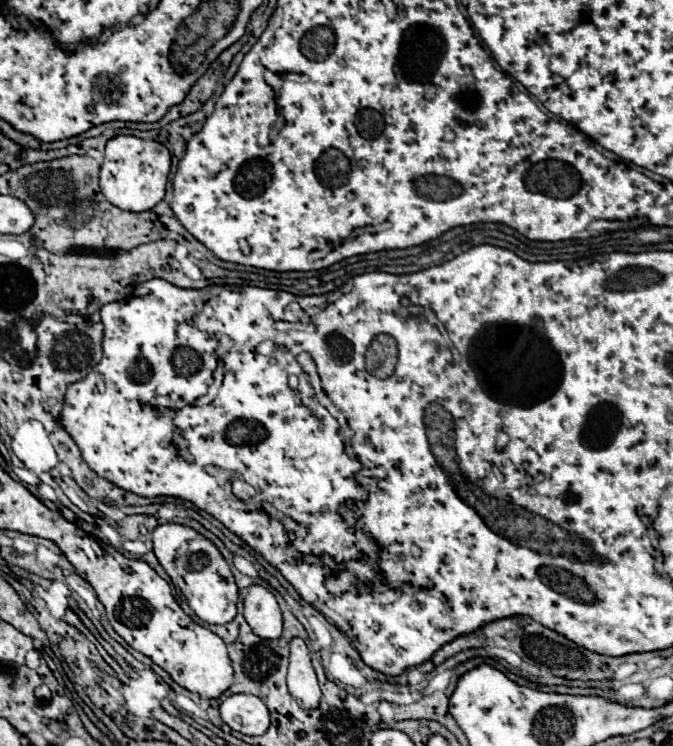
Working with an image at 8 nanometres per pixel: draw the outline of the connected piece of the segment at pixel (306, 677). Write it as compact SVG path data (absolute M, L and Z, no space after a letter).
M292 638L290 642L288 690L294 698L304 702L304 708L314 708L320 702L320 686L310 662L308 646L302 638Z

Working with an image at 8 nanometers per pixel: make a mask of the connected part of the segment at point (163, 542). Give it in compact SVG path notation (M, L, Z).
M162 524L152 534L154 554L174 586L182 590L188 600L188 606L196 612L196 616L208 624L226 624L236 616L238 602L238 586L230 572L228 562L220 554L220 550L194 528L182 524Z

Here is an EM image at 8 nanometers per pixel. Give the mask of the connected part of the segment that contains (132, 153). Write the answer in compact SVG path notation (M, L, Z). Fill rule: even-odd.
M116 136L108 140L100 168L100 190L108 202L122 210L152 210L162 198L170 172L170 152L160 142L146 142L136 136Z

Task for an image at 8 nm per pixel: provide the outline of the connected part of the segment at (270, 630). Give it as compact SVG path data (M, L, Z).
M254 584L244 598L244 618L260 638L278 638L282 634L282 612L274 594Z

